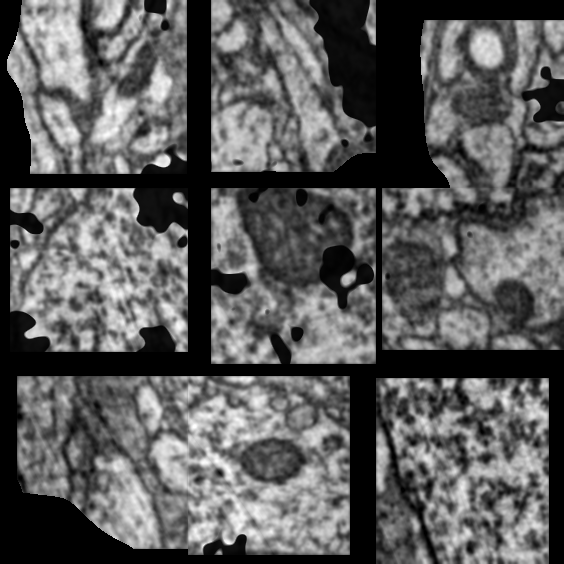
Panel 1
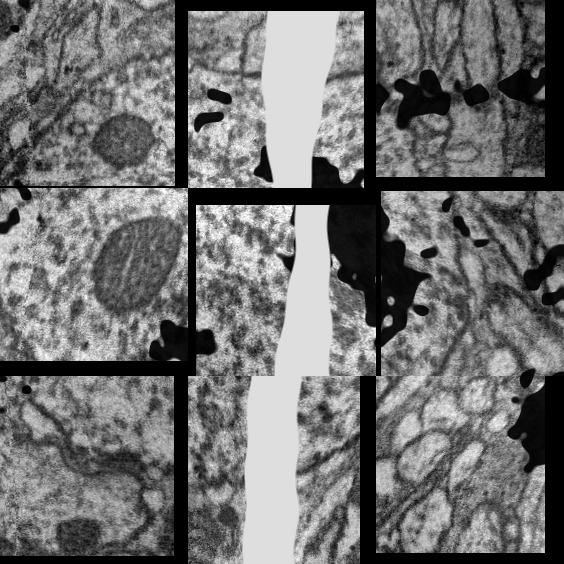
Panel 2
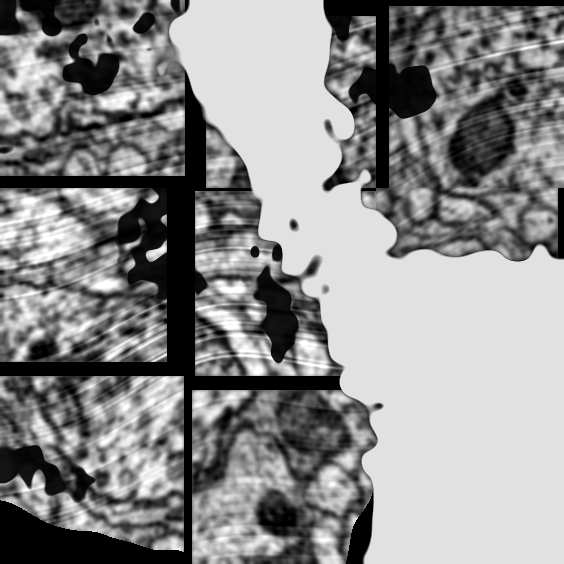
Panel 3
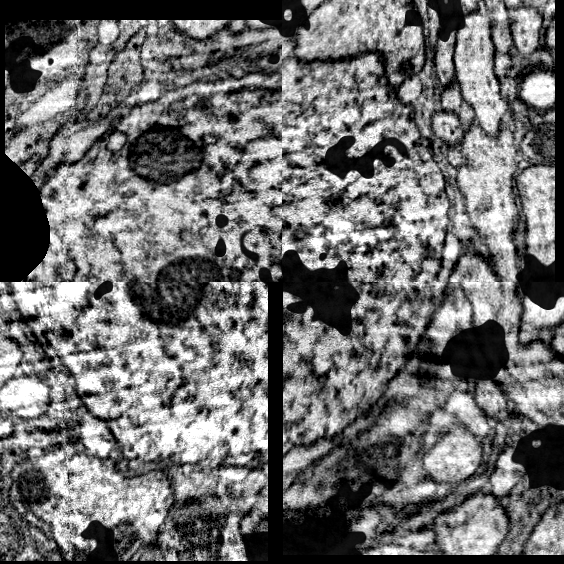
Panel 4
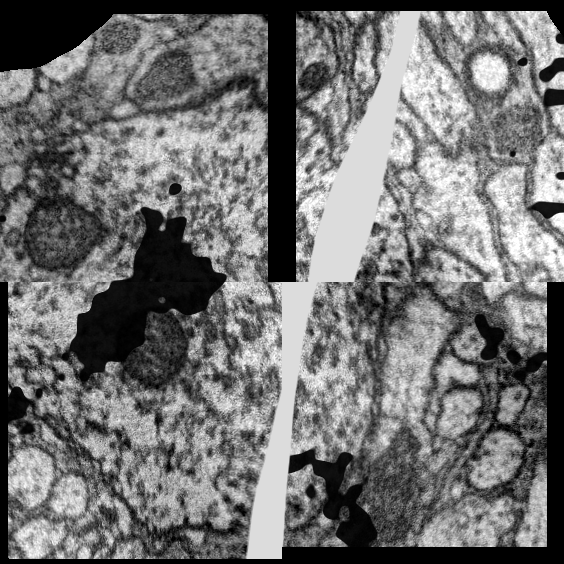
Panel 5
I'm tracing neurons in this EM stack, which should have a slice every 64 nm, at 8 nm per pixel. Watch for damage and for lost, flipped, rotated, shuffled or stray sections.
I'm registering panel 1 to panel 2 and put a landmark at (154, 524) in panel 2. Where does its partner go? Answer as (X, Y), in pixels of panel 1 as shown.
(449, 270)

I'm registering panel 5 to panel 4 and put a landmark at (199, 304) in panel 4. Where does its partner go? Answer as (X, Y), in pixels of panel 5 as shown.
(180, 364)

